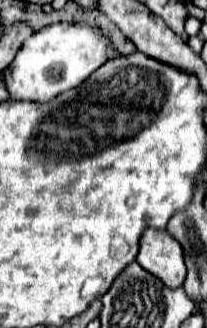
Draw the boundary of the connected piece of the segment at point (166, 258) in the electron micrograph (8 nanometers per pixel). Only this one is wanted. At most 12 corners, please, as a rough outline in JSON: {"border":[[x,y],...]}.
{"border":[[167,232],[141,234],[137,262],[169,288],[187,274],[181,244]]}

